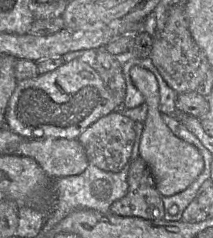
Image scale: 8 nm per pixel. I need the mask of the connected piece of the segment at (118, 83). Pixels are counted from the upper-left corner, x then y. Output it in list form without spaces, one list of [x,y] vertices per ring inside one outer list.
[[[105,47],[80,50],[78,59],[89,64],[102,78],[118,109],[123,106],[126,95],[126,84],[122,74],[120,58],[110,54]]]

